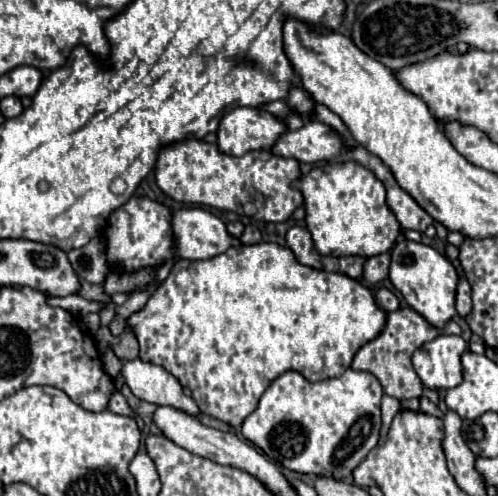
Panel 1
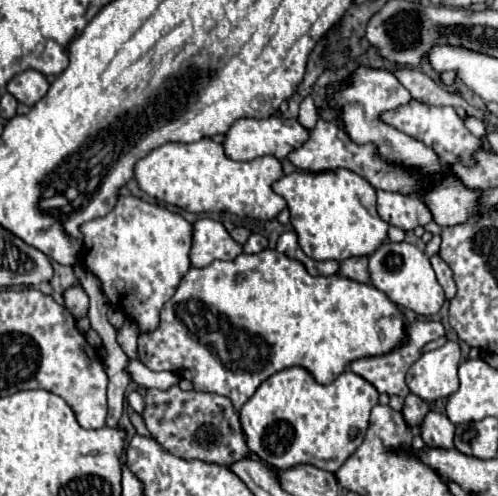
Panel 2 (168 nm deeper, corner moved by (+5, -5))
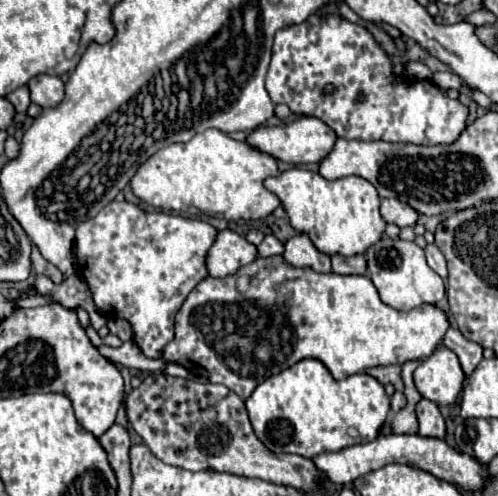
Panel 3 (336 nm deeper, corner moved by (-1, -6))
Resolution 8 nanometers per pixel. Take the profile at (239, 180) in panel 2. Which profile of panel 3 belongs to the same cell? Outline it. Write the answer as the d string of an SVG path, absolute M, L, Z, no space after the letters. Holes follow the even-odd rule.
M206 130L188 144L170 144L158 150L140 166L130 186L142 202L154 208L176 212L196 208L200 214L214 214L224 220L262 220L280 206L278 196L264 186L264 180L278 172L272 156L232 140L220 130Z

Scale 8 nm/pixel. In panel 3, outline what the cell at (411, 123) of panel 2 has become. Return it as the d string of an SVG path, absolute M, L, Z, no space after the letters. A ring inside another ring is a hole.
M312 16L300 26L288 26L276 32L272 62L266 76L266 90L274 104L286 104L294 114L316 116L326 122L340 138L356 140L384 140L384 142L410 142L422 146L452 144L460 138L466 128L468 108L458 100L452 100L438 92L438 86L430 80L414 82L406 80L394 86L392 78L392 60L384 50L374 42L370 32L358 24L352 24L338 16ZM326 84L334 84L336 92L326 96L322 90Z

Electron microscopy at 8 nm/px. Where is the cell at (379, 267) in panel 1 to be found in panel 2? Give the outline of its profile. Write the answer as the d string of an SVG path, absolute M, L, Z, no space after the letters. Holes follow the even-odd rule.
M350 257L350 259L342 261L338 273L344 275L344 277L348 277L348 279L354 279L358 283L368 283L370 281L368 257Z

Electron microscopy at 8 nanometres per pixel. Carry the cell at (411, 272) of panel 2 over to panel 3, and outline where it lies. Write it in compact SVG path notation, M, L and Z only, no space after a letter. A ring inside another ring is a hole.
M384 236L366 252L368 276L374 282L380 298L396 310L410 310L420 304L436 304L444 298L444 280L428 266L426 254L420 246L408 240L392 240Z

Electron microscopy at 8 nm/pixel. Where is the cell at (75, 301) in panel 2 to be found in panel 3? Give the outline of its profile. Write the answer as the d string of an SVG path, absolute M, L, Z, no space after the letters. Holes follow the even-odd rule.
M36 276L36 284L34 286L36 286L36 290L40 294L56 300L64 308L70 308L70 310L84 308L90 314L90 320L94 322L96 330L100 330L106 324L106 316L96 308L94 300L92 300L92 292L90 292L90 288L88 288L84 278L72 276L72 278L66 278L62 284L54 284L46 276Z

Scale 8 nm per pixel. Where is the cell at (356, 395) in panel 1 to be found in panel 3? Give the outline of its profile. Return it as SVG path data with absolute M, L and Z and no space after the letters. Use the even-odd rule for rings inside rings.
M300 360L294 366L286 368L284 372L270 376L264 380L252 396L246 400L246 408L250 414L252 428L260 442L272 450L272 452L282 452L282 454L300 454L304 458L314 458L324 452L340 452L348 446L360 444L360 442L370 442L378 436L380 426L386 422L388 412L390 412L390 398L384 392L384 386L368 376L368 374L352 374L344 380L334 380L328 368L318 362L318 360Z

